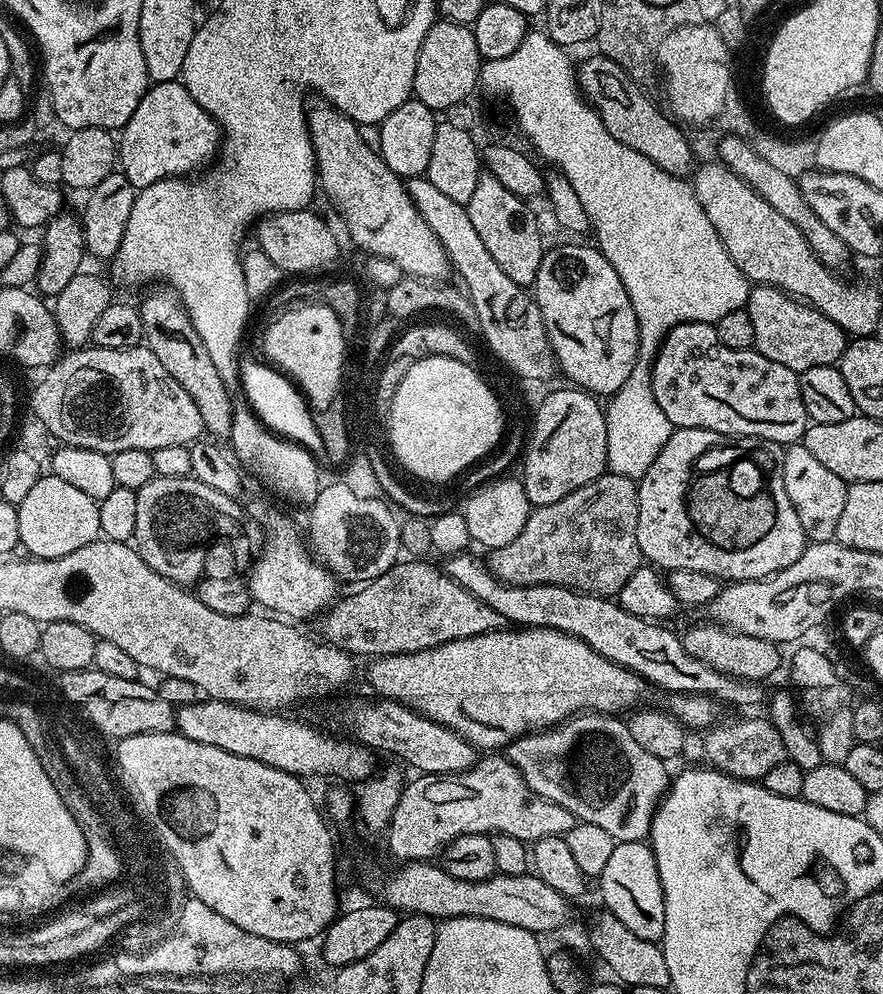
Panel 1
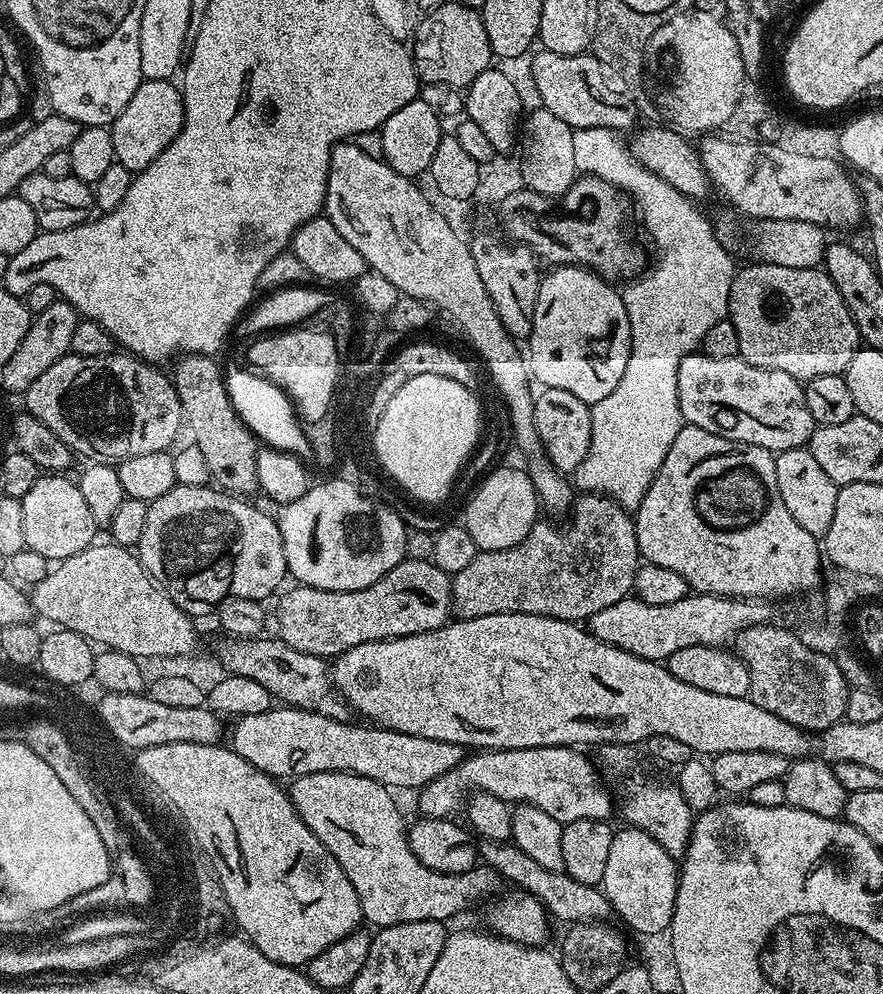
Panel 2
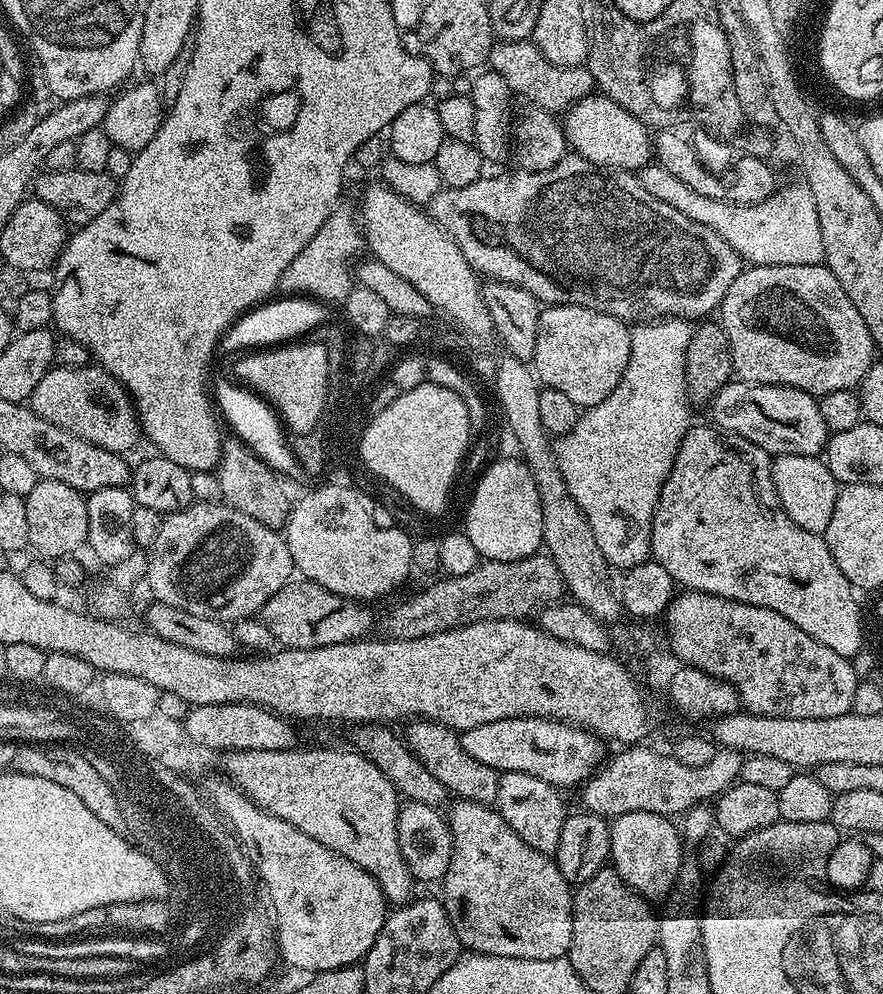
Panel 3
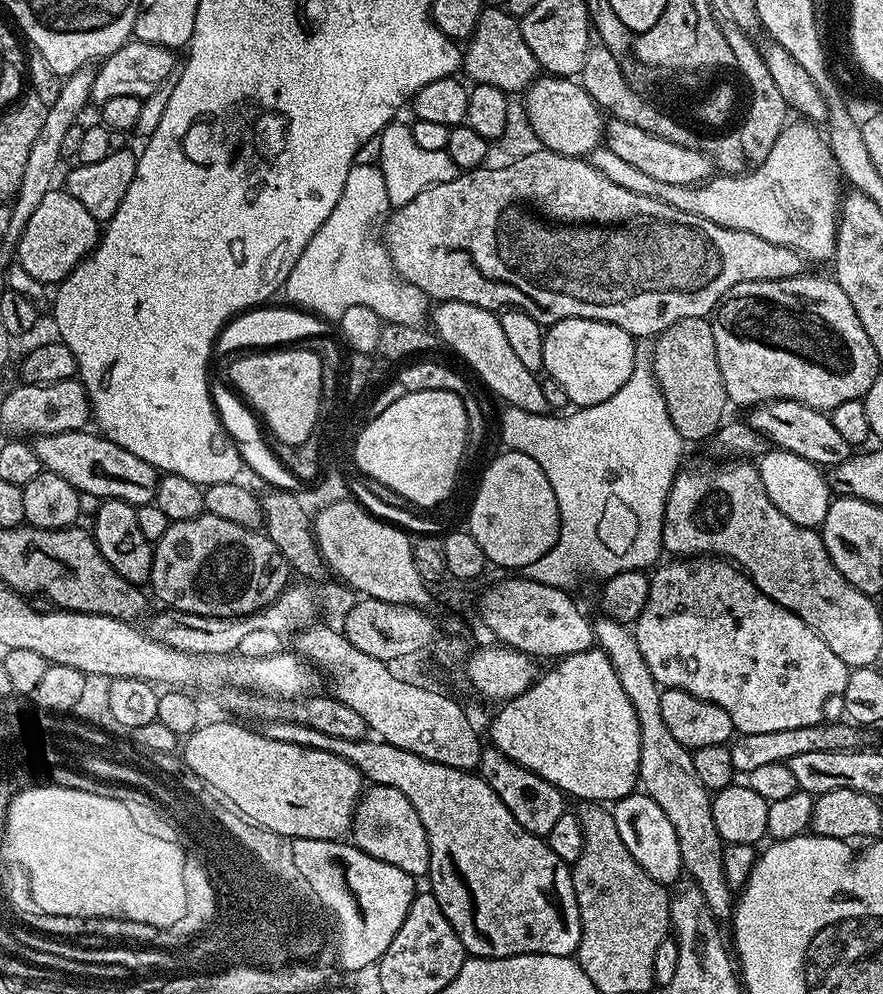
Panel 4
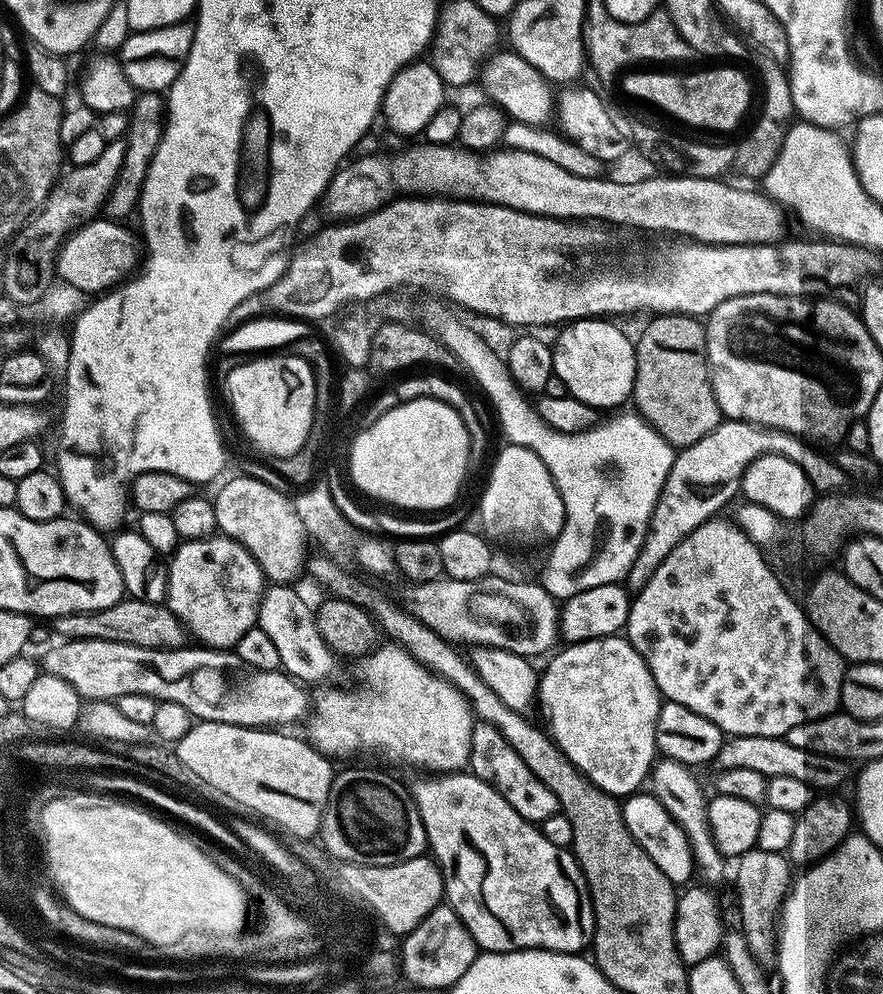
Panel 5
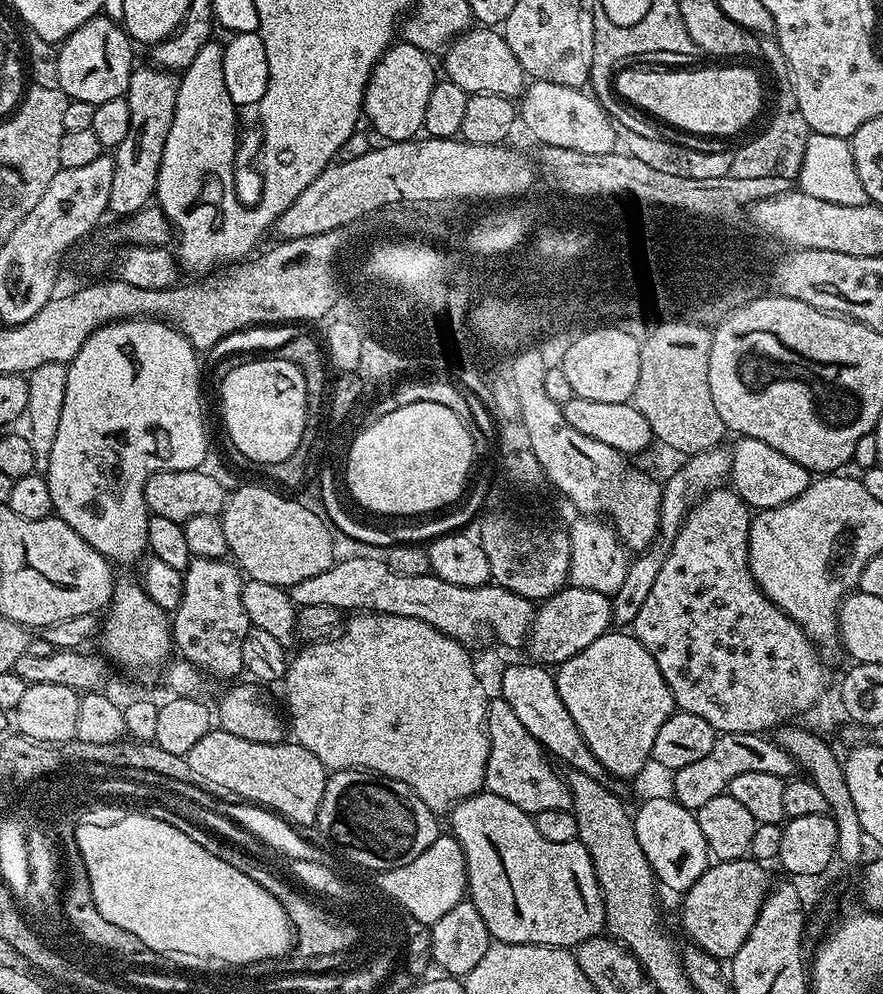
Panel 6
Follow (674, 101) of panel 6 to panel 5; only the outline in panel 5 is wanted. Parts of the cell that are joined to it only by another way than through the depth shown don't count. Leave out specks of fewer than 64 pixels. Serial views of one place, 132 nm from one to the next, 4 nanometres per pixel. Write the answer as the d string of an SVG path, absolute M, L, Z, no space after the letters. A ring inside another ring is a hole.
M726 66L684 75L640 71L644 70L632 70L623 75L620 85L628 95L662 109L690 126L704 128L706 132L731 133L752 106L751 79L736 68Z

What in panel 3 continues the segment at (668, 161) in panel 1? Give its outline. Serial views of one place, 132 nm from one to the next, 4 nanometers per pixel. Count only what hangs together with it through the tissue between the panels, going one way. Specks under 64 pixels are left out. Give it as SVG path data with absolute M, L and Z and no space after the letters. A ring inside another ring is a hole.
M500 40L493 43L488 64L491 71L497 72L509 83L513 93L524 95L529 105L536 105L553 114L567 112L576 101L593 95L596 88L596 79L586 66L558 66L550 62L550 58L546 58L531 40Z

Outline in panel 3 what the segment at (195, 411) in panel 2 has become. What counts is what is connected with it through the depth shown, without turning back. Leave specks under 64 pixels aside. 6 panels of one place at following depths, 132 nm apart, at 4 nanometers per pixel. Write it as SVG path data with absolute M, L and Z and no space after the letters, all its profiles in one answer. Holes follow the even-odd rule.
M237 438L225 439L222 444L220 462L214 471L222 486L222 497L232 508L242 510L242 514L250 514L262 526L283 529L288 522L290 501L284 489L285 481L278 473Z

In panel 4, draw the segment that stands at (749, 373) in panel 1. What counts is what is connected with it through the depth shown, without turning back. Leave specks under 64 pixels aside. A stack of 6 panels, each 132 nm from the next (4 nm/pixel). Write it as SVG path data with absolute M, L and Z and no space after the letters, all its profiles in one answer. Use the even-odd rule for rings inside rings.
M769 400L749 412L752 413L746 416L747 423L767 439L769 436L775 447L798 454L817 466L835 466L847 460L850 455L850 445L838 435L838 430L834 430L831 415L827 412L820 412L793 400Z

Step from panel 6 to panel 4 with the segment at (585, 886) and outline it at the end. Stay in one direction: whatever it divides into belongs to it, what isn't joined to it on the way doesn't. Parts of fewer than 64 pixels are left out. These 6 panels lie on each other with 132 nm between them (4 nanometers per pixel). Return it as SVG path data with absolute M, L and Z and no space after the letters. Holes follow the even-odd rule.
M285 720L267 721L263 725L262 733L263 736L270 738L274 742L290 742L294 746L306 746L314 750L326 750L330 754L340 756L346 762L353 764L359 770L361 777L365 781L371 782L372 784L385 784L394 790L402 790L402 794L406 794L406 798L410 798L410 806L414 806L414 810L418 810L418 818L422 818L422 826L426 830L426 838L430 846L430 866L428 867L427 875L427 879L429 881L432 880L430 891L433 896L438 898L438 902L442 906L442 914L446 914L450 926L454 926L454 930L462 942L465 953L469 957L495 958L497 956L521 956L527 952L541 952L542 954L554 954L555 956L572 956L575 953L578 942L580 941L580 935L582 934L582 926L580 925L580 915L578 914L578 898L574 894L571 867L564 864L562 858L558 858L558 854L554 854L554 850L550 850L547 839L530 834L525 828L518 826L514 814L510 814L510 810L506 810L502 798L498 798L498 794L494 794L494 790L490 790L487 782L475 771L469 770L463 772L457 768L442 766L438 762L430 762L426 758L418 758L418 754L410 754L410 750L398 750L398 746L385 744L379 738L365 738L362 740L330 738L330 734L322 734L318 730L310 730L310 726L302 726L301 724L286 722Z

